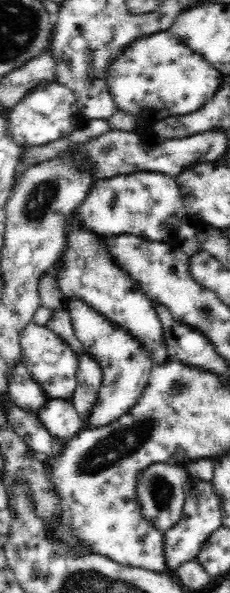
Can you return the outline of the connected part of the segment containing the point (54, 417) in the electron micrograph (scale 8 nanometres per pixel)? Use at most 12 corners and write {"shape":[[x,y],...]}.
{"shape":[[49,398],[38,418],[68,440],[82,427],[71,400]]}

